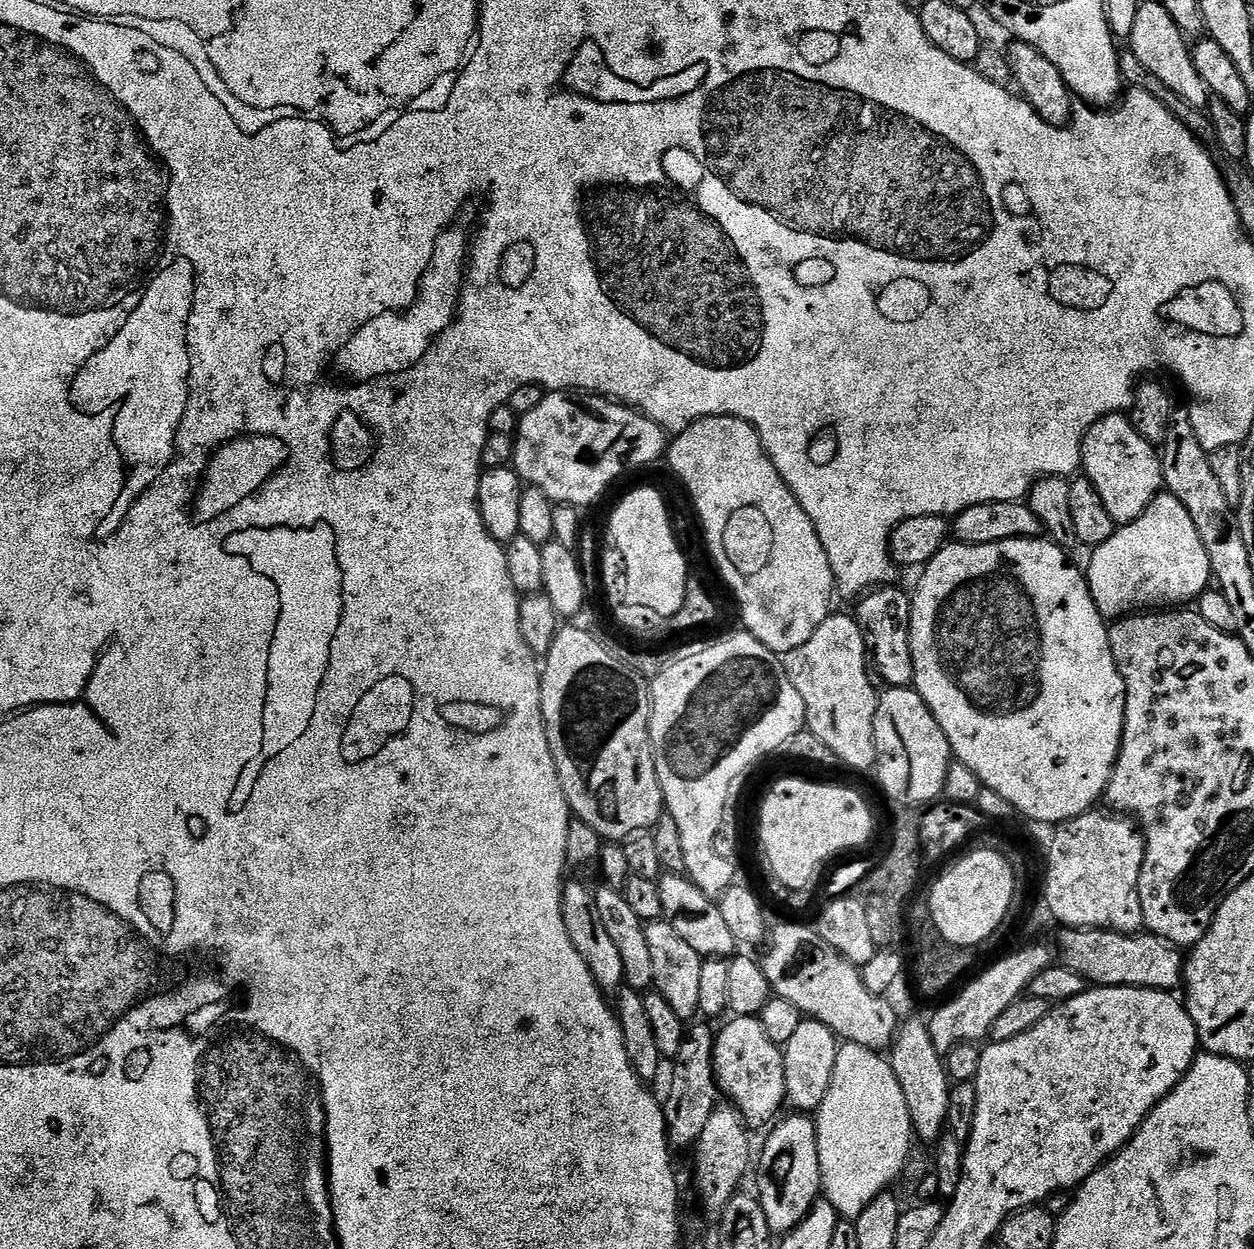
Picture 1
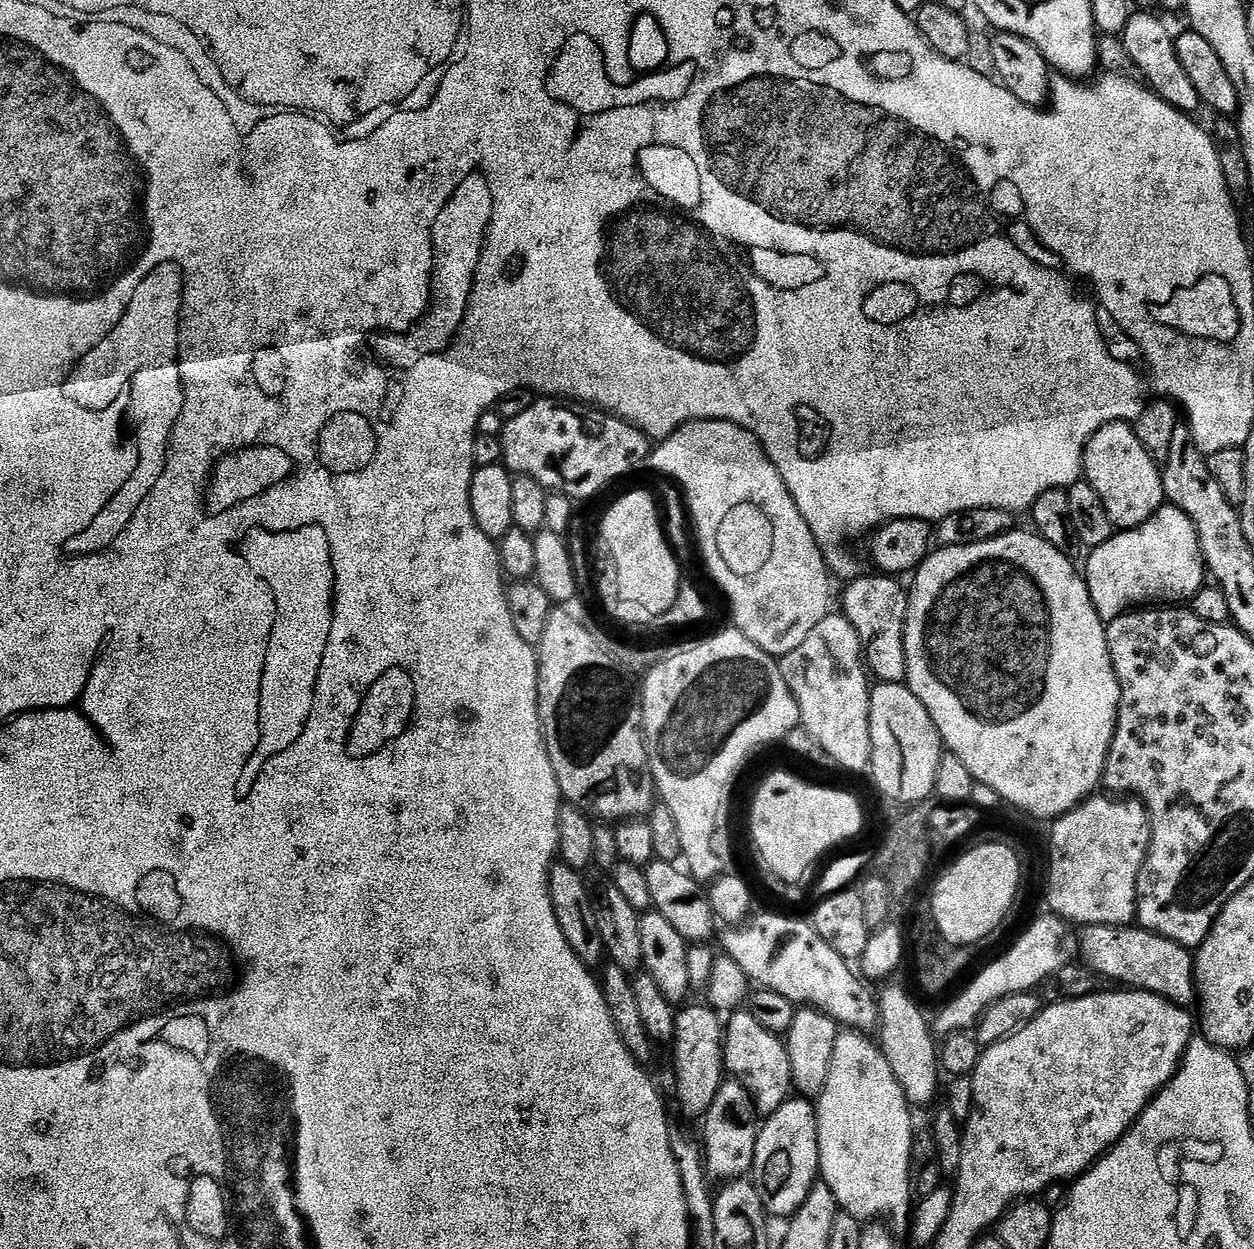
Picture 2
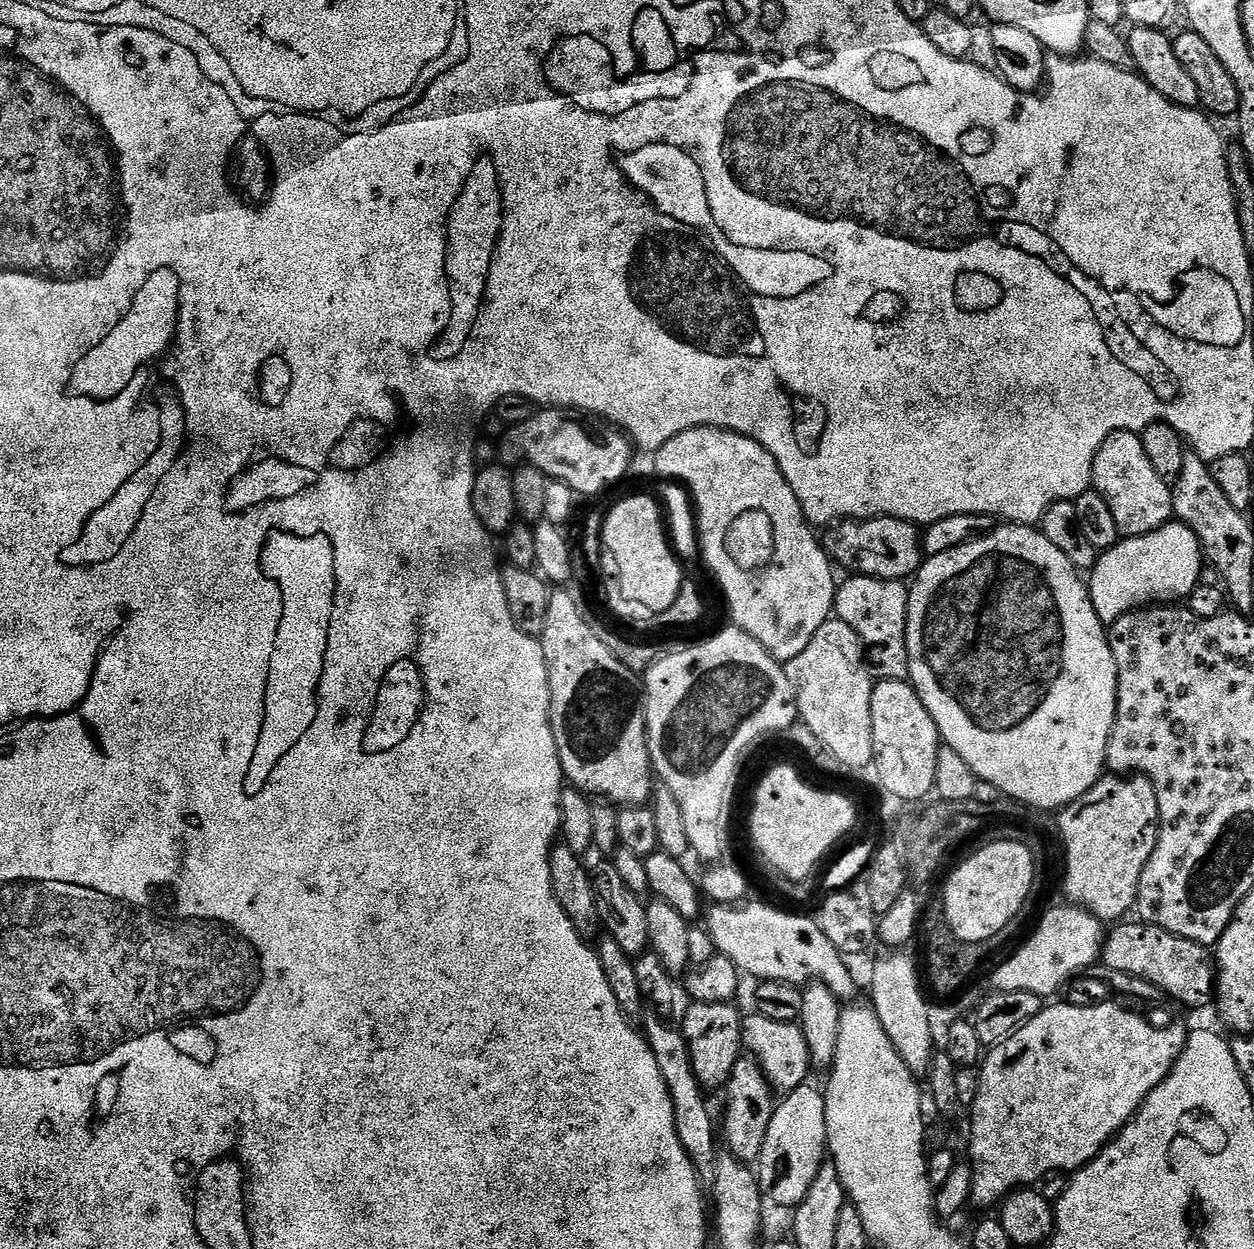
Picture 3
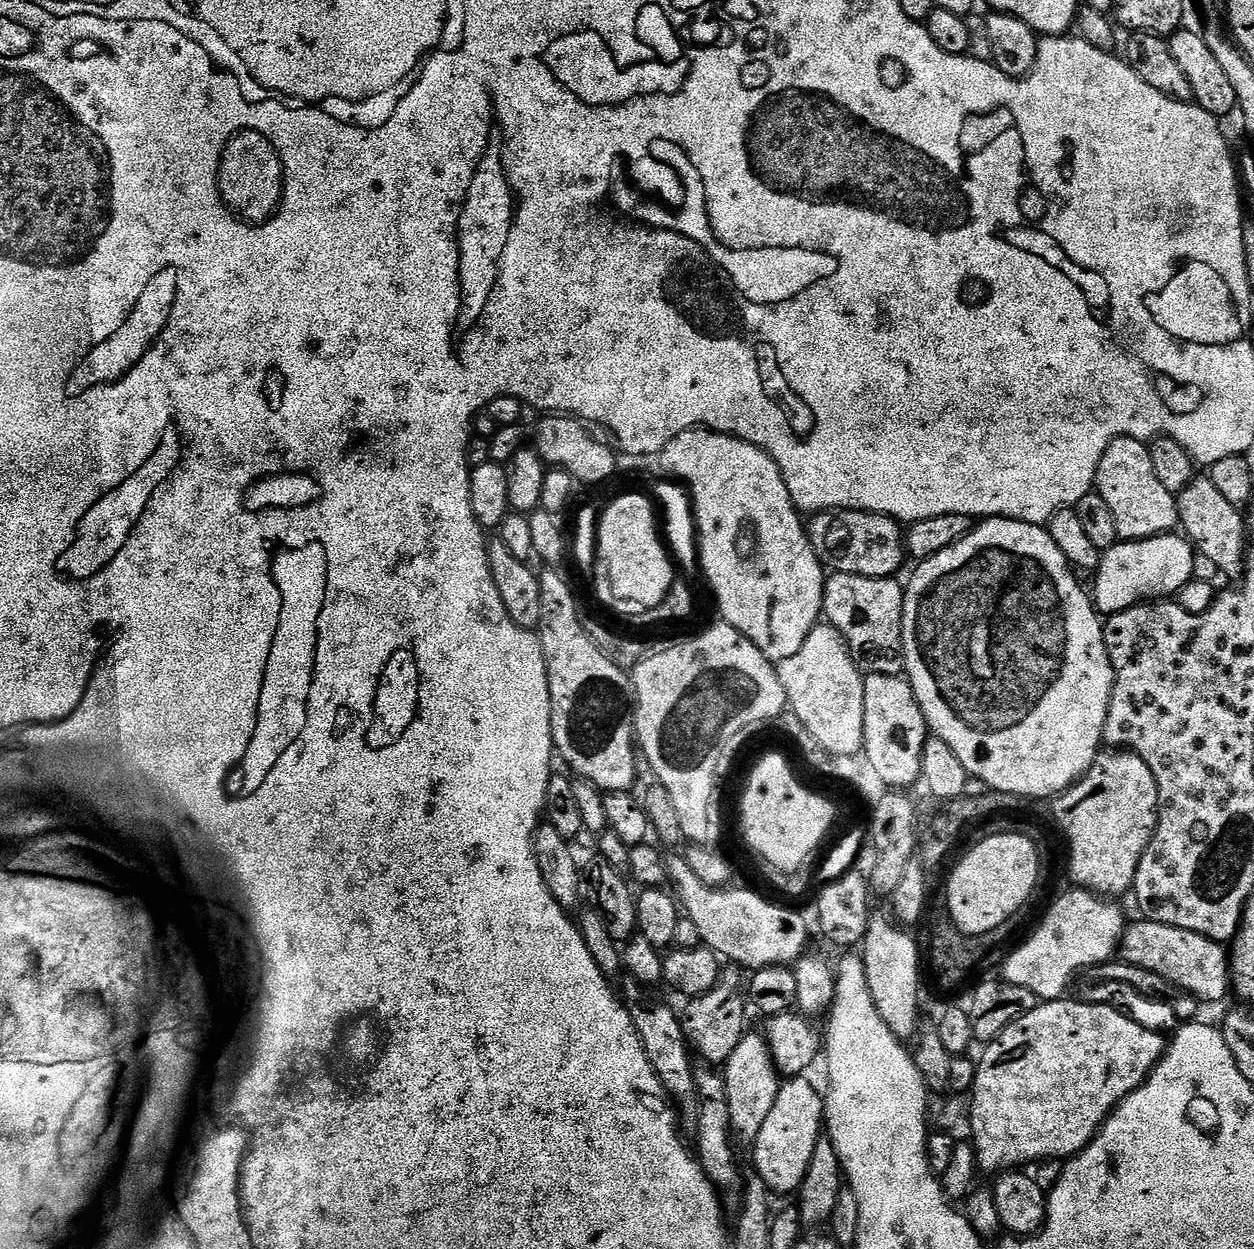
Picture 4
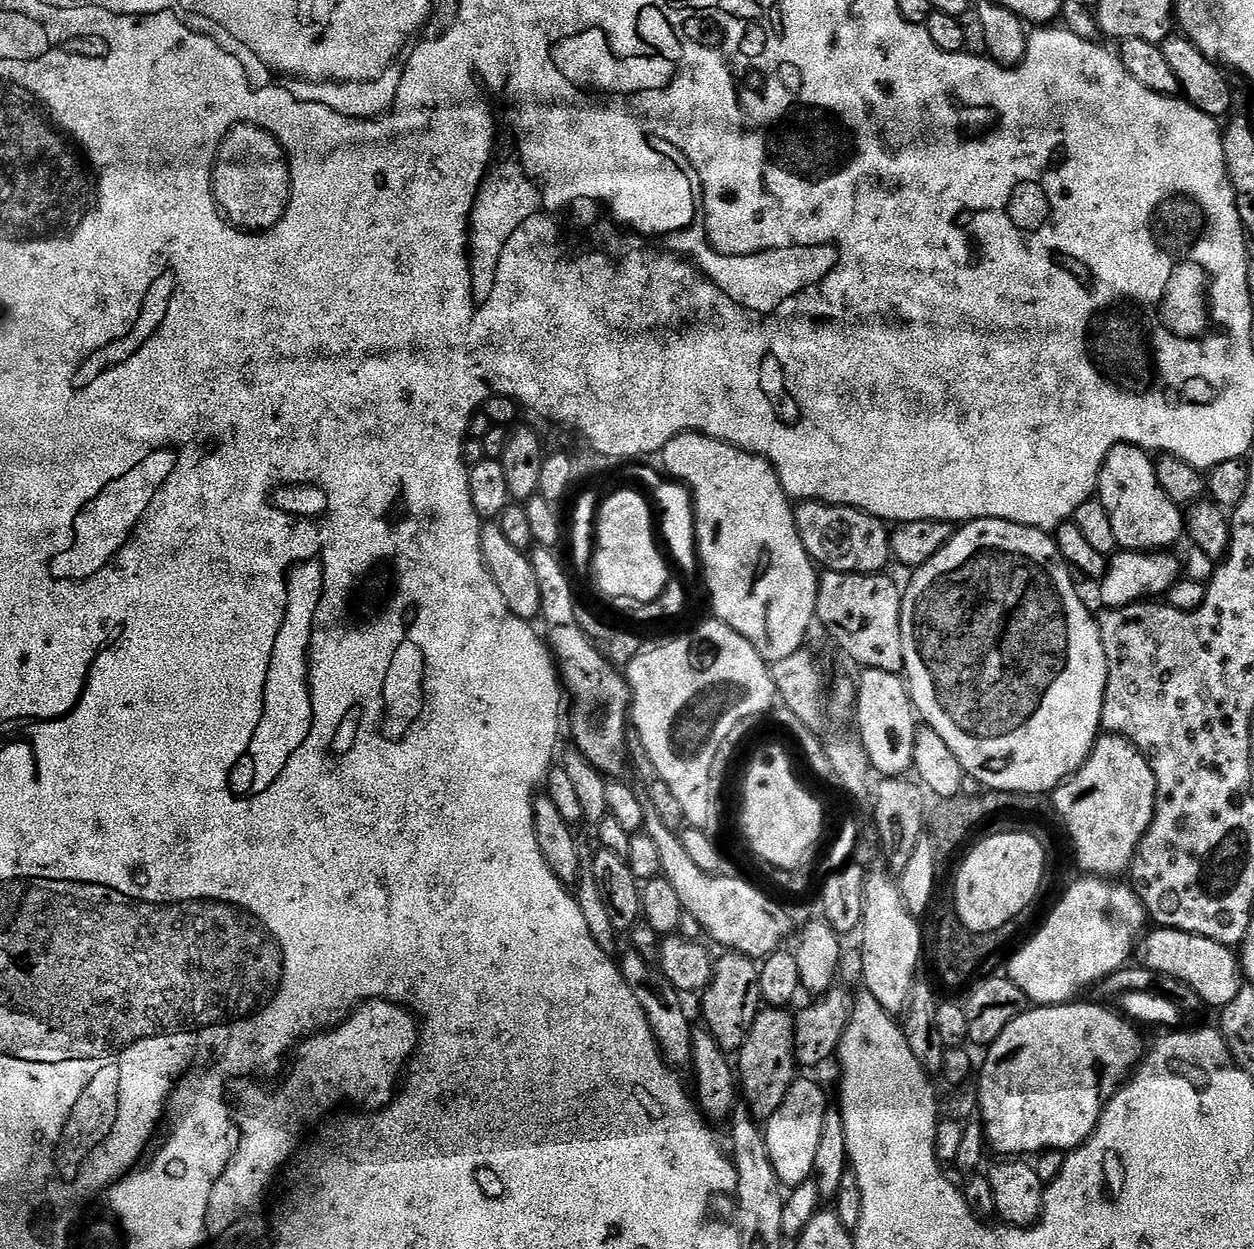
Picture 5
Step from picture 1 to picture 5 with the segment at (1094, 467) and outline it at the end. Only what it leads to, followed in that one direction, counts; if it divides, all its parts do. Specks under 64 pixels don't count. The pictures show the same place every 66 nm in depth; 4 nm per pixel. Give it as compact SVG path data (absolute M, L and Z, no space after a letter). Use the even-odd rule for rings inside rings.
M1119 444L1110 450L1100 471L1098 499L1106 506L1106 514L1110 514L1114 538L1121 549L1130 552L1168 550L1179 536L1185 535L1185 513L1162 490L1153 457L1139 444Z

